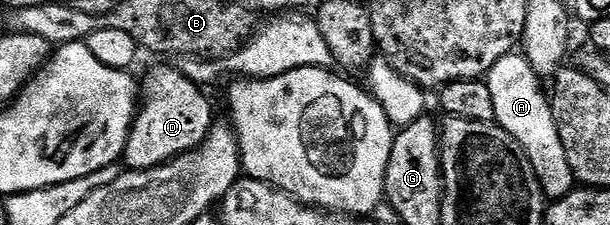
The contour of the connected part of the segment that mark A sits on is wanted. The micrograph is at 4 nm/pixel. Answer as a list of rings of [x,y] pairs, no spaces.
[[[509,54],[503,56],[494,66],[486,77],[486,83],[490,90],[490,98],[494,98],[495,123],[501,128],[505,128],[511,136],[516,139],[518,146],[526,154],[538,182],[542,186],[545,197],[549,201],[560,200],[577,187],[578,181],[576,175],[570,170],[570,158],[566,158],[566,146],[562,146],[562,138],[558,134],[558,126],[554,122],[552,113],[552,102],[549,93],[544,92],[541,77],[537,76],[536,71],[530,66],[528,59],[522,54]]]

